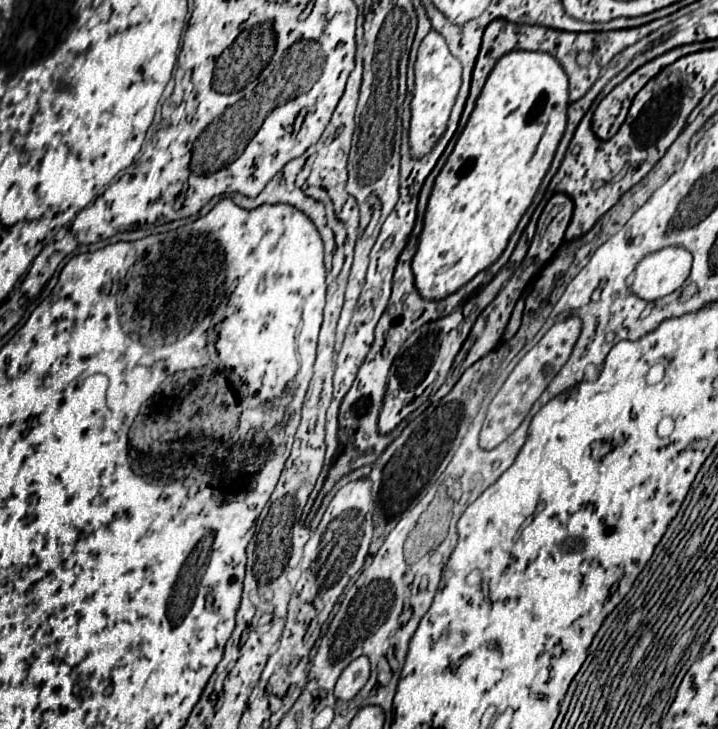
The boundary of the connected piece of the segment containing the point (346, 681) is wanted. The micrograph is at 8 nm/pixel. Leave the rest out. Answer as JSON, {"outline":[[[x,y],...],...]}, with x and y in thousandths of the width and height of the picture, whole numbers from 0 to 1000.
{"outline":[[[511,900],[494,903],[472,927],[467,938],[467,957],[489,960],[514,933],[514,905]]]}

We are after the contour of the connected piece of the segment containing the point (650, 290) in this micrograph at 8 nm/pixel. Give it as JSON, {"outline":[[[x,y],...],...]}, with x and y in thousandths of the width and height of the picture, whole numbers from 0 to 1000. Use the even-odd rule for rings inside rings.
{"outline":[[[923,340],[898,351],[879,387],[879,398],[896,412],[918,412],[951,392],[962,370],[962,348],[954,340]]]}

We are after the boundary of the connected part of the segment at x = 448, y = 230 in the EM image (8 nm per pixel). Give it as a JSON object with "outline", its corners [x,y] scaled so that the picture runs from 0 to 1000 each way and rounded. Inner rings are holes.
{"outline":[[[717,69],[692,82],[689,93],[684,96],[684,104],[678,107],[662,140],[662,151],[656,154],[645,181],[639,184],[636,198],[625,211],[620,228],[606,244],[606,252],[597,269],[592,310],[584,324],[584,337],[572,362],[578,376],[578,392],[589,409],[611,412],[631,403],[645,390],[650,390],[664,373],[675,370],[698,351],[726,296],[742,277],[742,269],[756,241],[762,239],[762,230],[767,228],[779,192],[787,181],[790,145],[792,145],[792,107],[784,99],[784,91],[767,74]],[[734,148],[740,148],[740,154],[745,154],[745,159],[756,165],[756,181],[751,181],[751,192],[745,192],[745,203],[740,203],[740,214],[734,214],[734,219],[706,219],[706,198],[695,192],[695,170],[703,170],[703,165],[717,151],[723,151],[717,156],[734,159]]]}

